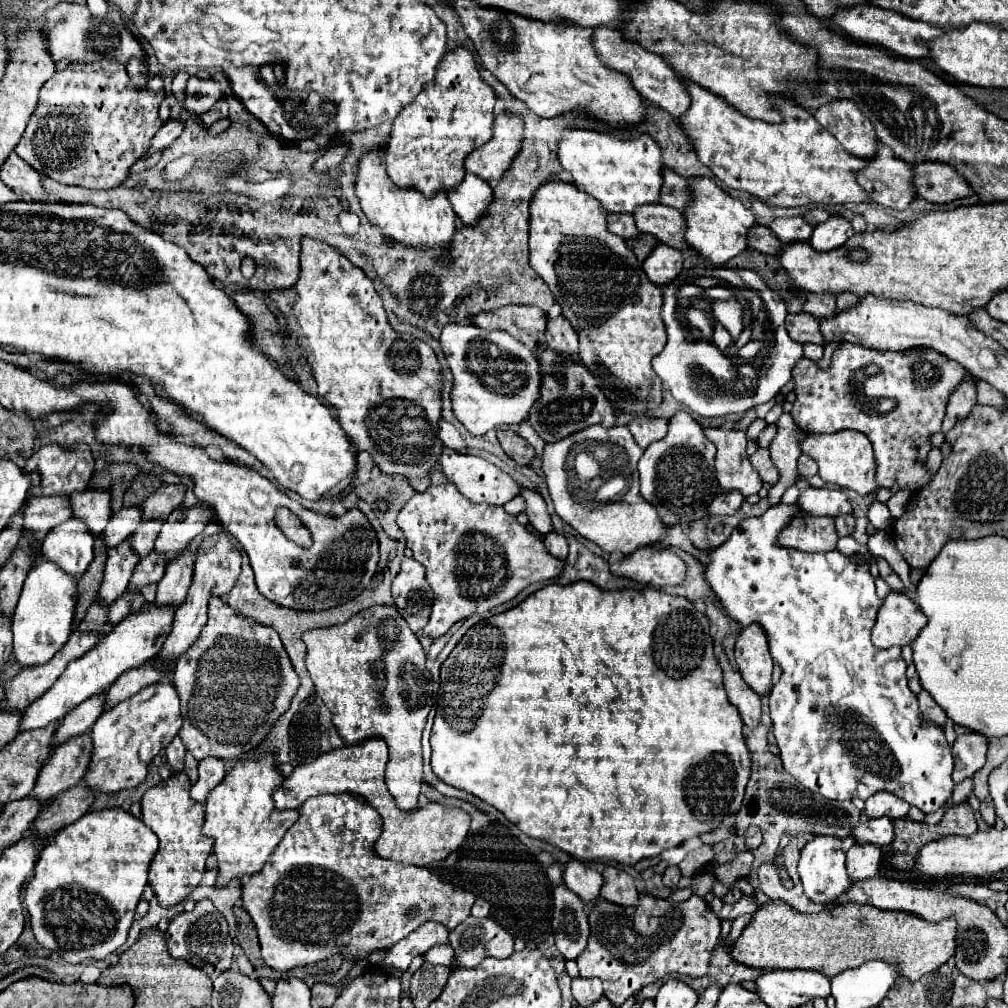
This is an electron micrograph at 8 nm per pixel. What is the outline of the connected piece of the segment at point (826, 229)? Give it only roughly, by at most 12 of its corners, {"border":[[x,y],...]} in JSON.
{"border":[[830,215],[814,227],[810,245],[832,251],[854,235],[850,221]]}

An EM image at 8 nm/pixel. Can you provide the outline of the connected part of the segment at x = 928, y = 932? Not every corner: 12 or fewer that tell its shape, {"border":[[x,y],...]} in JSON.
{"border":[[834,903],[758,907],[732,957],[828,977],[872,959],[918,981],[956,921]]}

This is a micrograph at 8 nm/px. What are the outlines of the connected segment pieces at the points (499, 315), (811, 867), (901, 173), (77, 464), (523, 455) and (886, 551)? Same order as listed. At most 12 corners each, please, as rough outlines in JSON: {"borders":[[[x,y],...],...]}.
{"borders":[[[504,305],[472,315],[472,325],[504,329],[532,351],[544,351],[546,313]],[[814,835],[798,875],[816,903],[850,887],[842,839]],[[878,141],[856,171],[868,201],[902,211],[914,197],[912,165]],[[86,445],[36,451],[38,495],[70,497],[88,489],[94,459]],[[512,429],[498,431],[506,455],[530,465],[534,447]],[[876,531],[868,539],[868,553],[882,557],[904,583],[904,593],[914,593],[910,567],[896,551],[892,537]]]}

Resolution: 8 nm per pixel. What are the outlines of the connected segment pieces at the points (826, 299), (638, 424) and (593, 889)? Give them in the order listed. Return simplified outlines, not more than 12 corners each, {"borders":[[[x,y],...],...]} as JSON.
{"borders":[[[808,293],[804,311],[818,317],[836,313],[836,295]],[[634,417],[628,423],[636,443],[646,449],[666,435],[668,421]],[[572,857],[564,863],[564,885],[594,901],[602,875]]]}

